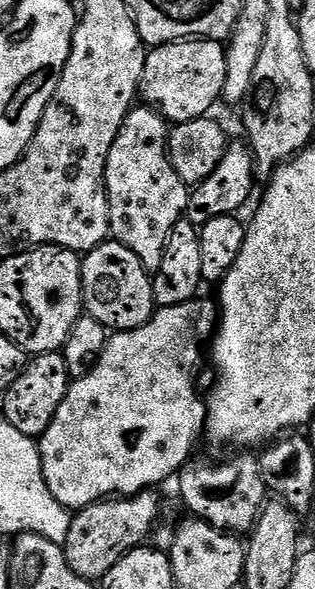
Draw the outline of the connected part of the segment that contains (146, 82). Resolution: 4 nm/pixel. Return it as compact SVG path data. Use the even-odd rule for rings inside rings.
M192 38L190 40L175 40L171 44L161 44L152 47L145 58L145 70L141 74L139 91L141 100L146 107L154 112L160 112L164 120L172 125L184 124L190 120L202 120L216 103L220 103L225 86L225 58L227 49L220 41Z

